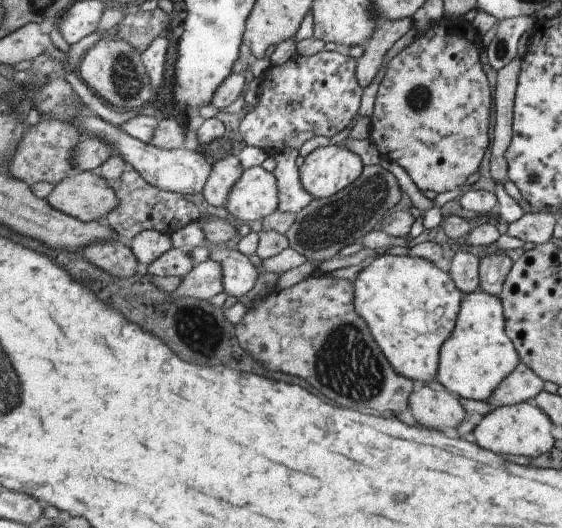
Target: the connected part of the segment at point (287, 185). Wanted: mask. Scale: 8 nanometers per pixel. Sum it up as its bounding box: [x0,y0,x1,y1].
[272,148,311,214]

